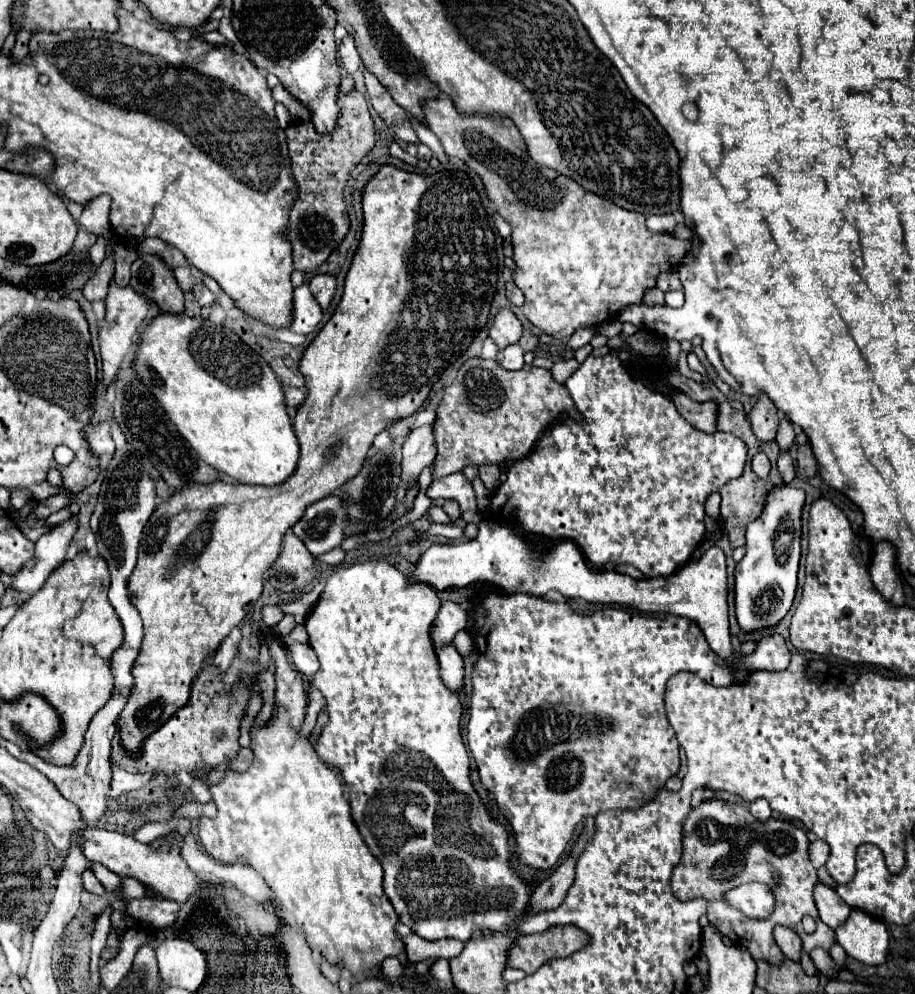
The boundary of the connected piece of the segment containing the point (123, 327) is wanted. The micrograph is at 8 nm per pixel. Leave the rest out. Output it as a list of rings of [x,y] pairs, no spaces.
[[[115,284],[109,286],[105,306],[107,306],[107,312],[105,312],[105,326],[99,330],[99,348],[101,348],[101,360],[103,360],[103,386],[109,386],[113,382],[125,354],[131,352],[141,324],[149,316],[157,316],[159,312],[155,312],[153,304],[149,304],[149,300],[145,300],[141,294],[131,292],[131,286],[119,288]]]

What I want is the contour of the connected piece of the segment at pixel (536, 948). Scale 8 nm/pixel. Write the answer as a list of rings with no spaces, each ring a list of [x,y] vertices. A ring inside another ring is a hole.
[[[553,926],[541,934],[519,936],[509,950],[509,966],[535,974],[553,958],[567,958],[589,944],[589,936],[577,926]]]

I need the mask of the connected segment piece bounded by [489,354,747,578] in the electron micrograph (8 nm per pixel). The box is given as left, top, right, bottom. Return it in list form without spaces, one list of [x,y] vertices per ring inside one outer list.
[[[607,354],[601,358],[589,356],[579,370],[565,382],[575,408],[581,414],[581,420],[565,420],[561,424],[555,424],[553,428],[549,428],[535,444],[533,452],[527,454],[523,460],[515,462],[509,468],[507,480],[491,494],[489,500],[489,514],[497,514],[502,512],[505,517],[513,516],[521,522],[523,531],[528,535],[548,540],[573,540],[581,552],[585,554],[585,558],[595,564],[595,566],[605,566],[607,562],[613,564],[631,564],[637,570],[641,570],[647,578],[657,578],[657,576],[669,576],[673,572],[677,572],[683,564],[689,562],[691,554],[695,552],[695,548],[705,540],[707,528],[705,528],[705,500],[711,492],[719,490],[725,482],[729,482],[731,478],[737,478],[739,474],[743,474],[745,462],[747,462],[747,444],[743,444],[743,440],[739,440],[733,434],[723,434],[723,432],[715,432],[715,434],[705,434],[705,432],[697,432],[695,428],[691,428],[691,424],[687,420],[683,420],[683,416],[677,412],[677,408],[673,406],[673,402],[663,396],[663,394],[655,394],[653,390],[649,390],[641,380],[631,378],[631,374],[627,374],[625,366],[621,364],[619,358]]]

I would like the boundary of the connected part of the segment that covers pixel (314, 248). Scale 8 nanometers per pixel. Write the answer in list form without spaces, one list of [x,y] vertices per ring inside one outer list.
[[[355,90],[345,96],[339,94],[341,118],[333,134],[319,136],[311,122],[291,122],[285,130],[289,142],[289,156],[293,166],[293,178],[299,184],[299,198],[291,210],[289,242],[293,244],[293,262],[297,270],[313,272],[319,268],[333,250],[343,242],[349,232],[349,218],[343,200],[343,188],[353,168],[375,146],[375,124],[371,120],[365,98]]]

